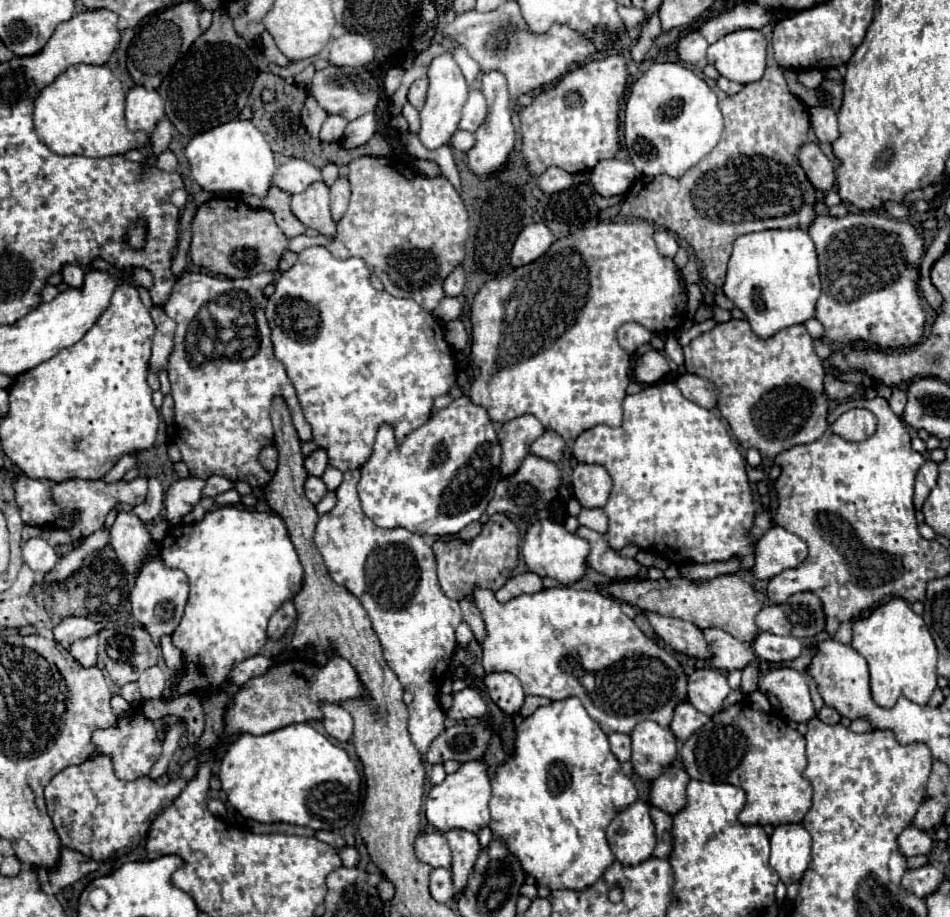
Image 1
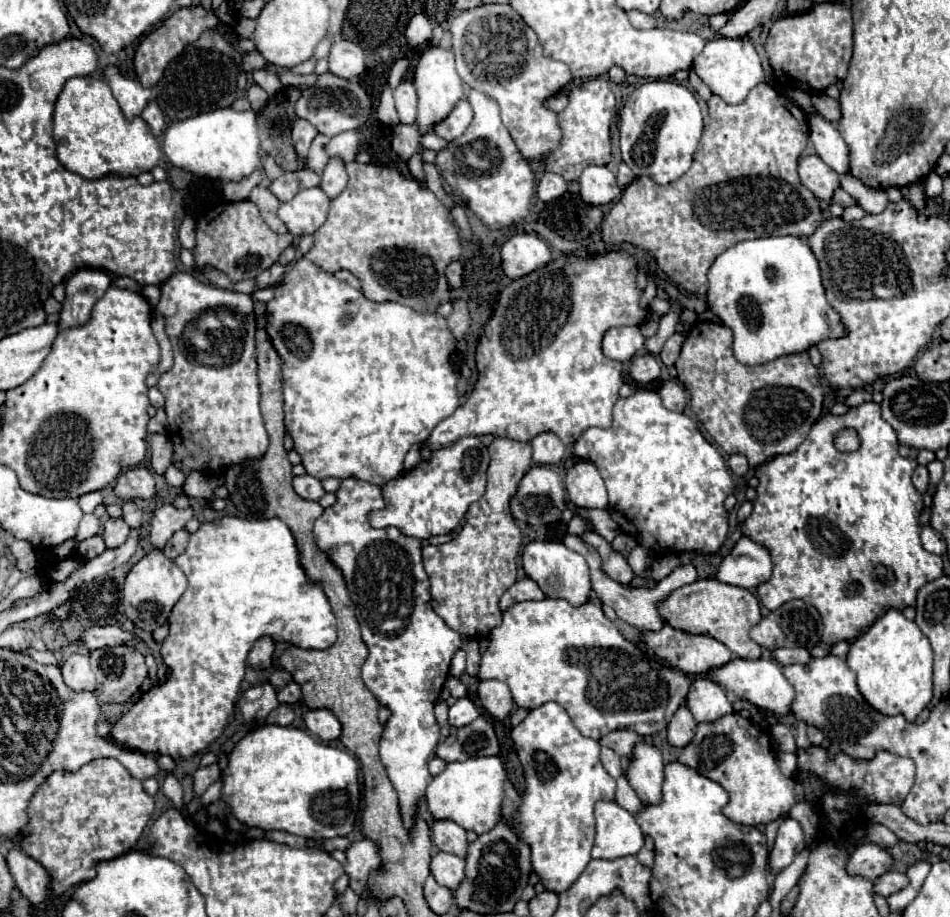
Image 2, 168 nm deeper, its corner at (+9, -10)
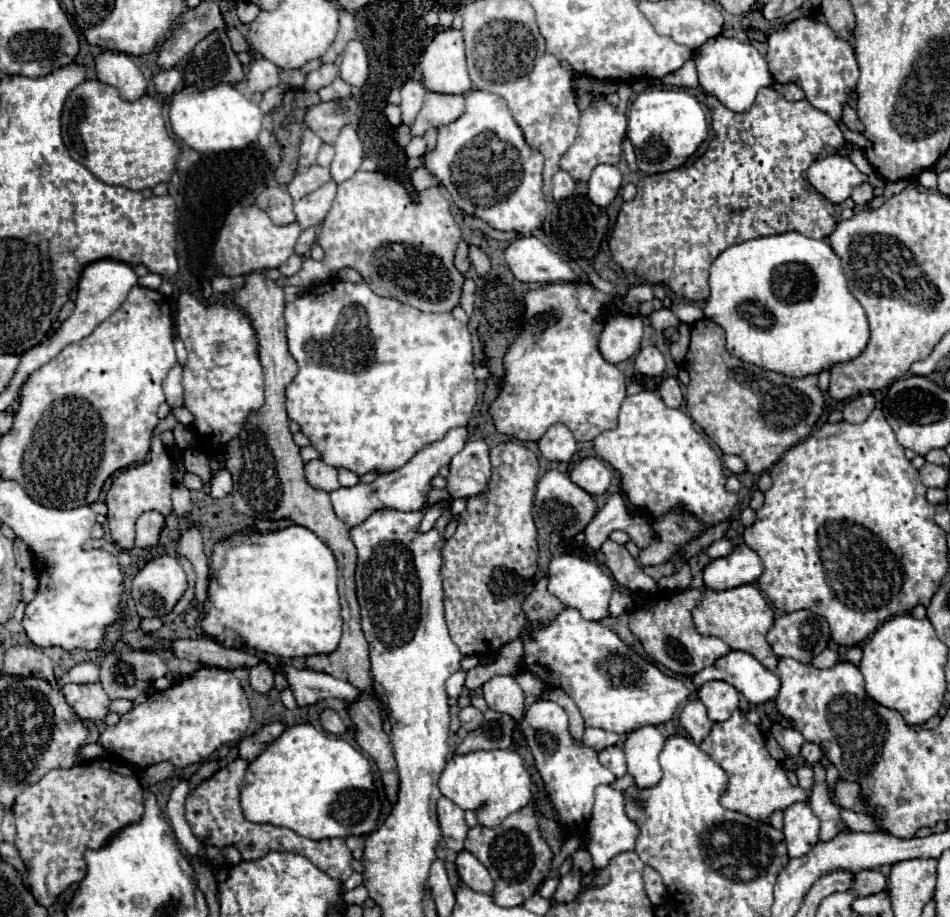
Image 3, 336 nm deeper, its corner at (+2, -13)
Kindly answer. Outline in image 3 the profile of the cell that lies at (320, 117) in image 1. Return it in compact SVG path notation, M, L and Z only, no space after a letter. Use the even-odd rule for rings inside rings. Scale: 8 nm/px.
M304 130L300 156L298 156L298 166L300 168L310 168L316 162L316 154L318 154L320 146L322 146L322 140L312 130Z

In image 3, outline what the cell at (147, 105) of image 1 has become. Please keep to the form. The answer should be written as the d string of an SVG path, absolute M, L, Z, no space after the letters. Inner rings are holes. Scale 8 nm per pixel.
M100 52L94 58L94 70L102 84L118 88L120 96L126 100L136 100L148 90L148 82L140 68L124 52Z

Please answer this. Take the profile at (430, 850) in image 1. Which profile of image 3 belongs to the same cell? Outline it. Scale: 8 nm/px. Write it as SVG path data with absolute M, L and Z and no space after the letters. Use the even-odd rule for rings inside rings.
M464 850L464 852L458 854L458 858L456 858L456 872L458 872L460 880L466 886L470 886L474 892L486 892L486 894L494 892L494 884L492 884L490 872L470 852Z

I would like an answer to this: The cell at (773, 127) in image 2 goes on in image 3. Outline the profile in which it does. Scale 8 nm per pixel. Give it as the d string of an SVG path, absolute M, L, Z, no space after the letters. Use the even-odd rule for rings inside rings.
M770 86L760 88L752 108L740 114L728 110L714 96L706 96L706 106L712 112L714 138L704 156L690 166L644 176L638 182L636 198L622 204L610 236L610 254L622 272L634 274L650 284L666 284L676 296L698 304L710 296L708 268L712 260L728 246L790 230L810 238L828 238L834 232L834 204L812 188L806 170L824 146L840 148L844 144L842 130L830 116L812 108L806 100L790 102Z

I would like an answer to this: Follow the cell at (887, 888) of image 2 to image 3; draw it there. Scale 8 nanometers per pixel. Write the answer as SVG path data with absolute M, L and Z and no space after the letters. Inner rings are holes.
M860 870L852 878L852 890L858 896L868 896L868 894L880 892L884 888L888 888L888 880L878 870Z

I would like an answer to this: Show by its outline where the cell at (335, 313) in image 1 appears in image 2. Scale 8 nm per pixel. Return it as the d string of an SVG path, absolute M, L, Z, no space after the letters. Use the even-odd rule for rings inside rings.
M301 257L295 263L291 263L285 271L285 277L281 283L275 287L273 299L265 305L267 307L267 317L265 317L265 331L269 341L273 343L275 351L281 357L281 369L283 369L283 399L285 399L285 427L293 439L295 451L303 459L303 467L309 475L317 479L325 477L337 477L337 479L347 479L347 477L357 477L369 483L375 483L377 487L383 487L389 479L393 479L399 471L403 471L403 459L405 453L413 443L423 443L431 431L453 415L453 411L459 407L459 397L457 397L457 369L451 365L451 353L455 349L455 343L451 339L451 333L447 329L447 323L443 317L435 313L417 313L405 305L399 303L373 303L363 297L361 291L353 289L345 281L339 281L333 273L323 271L321 267L313 265L309 259Z

